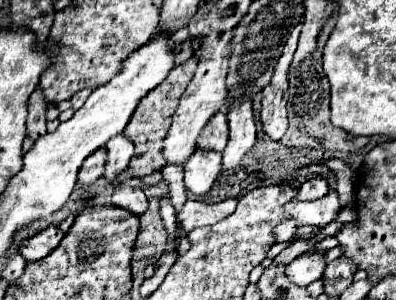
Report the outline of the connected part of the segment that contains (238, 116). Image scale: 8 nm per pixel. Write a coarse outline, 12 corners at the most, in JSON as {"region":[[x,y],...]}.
{"region":[[251,98],[229,106],[223,172],[239,168],[255,144]]}

